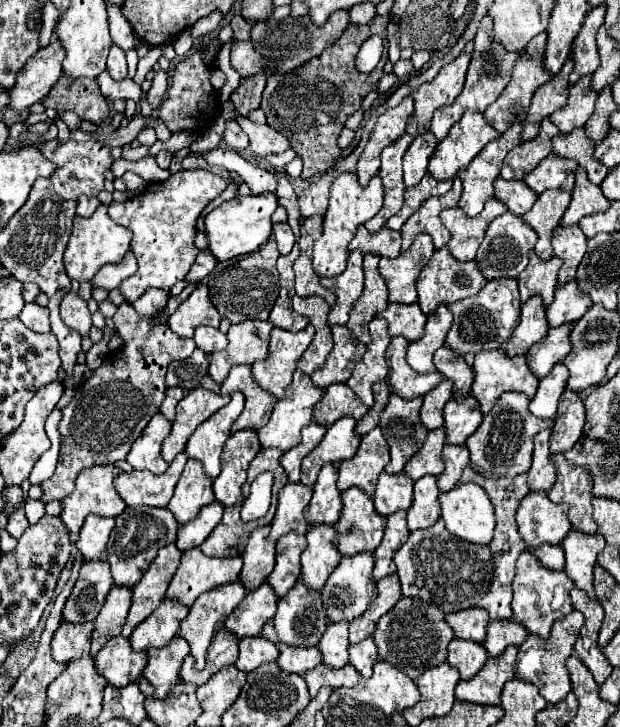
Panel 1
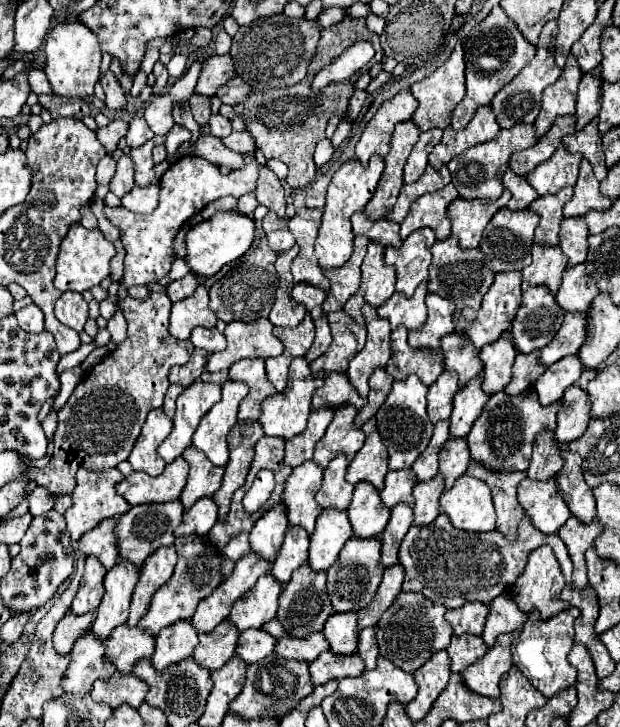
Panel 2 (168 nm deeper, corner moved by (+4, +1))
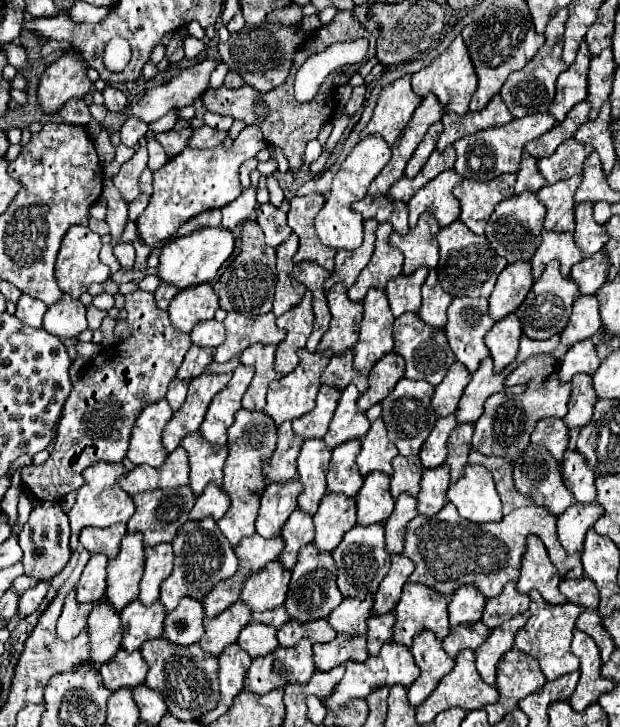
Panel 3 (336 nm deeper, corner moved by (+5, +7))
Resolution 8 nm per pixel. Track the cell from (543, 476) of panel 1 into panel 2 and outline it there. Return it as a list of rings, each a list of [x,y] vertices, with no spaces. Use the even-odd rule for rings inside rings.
[[[542,432],[534,440],[532,450],[532,462],[528,466],[528,478],[532,480],[548,480],[552,478],[560,468],[564,460],[560,456],[558,442],[554,438],[554,432]]]

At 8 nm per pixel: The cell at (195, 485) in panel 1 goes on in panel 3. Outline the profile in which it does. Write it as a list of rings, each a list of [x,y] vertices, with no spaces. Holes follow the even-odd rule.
[[[199,432],[183,438],[181,446],[189,454],[189,466],[191,466],[189,486],[195,492],[195,496],[199,496],[209,482],[221,486],[221,482],[223,482],[223,462],[227,458],[227,448],[215,450],[211,444],[201,440]]]

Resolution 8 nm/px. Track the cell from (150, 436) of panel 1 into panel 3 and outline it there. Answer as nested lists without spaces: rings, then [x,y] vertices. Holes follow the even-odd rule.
[[[159,400],[151,406],[147,406],[135,426],[133,426],[133,434],[131,434],[131,444],[129,444],[129,452],[127,458],[133,464],[149,464],[149,466],[161,466],[167,458],[167,452],[163,450],[161,444],[161,434],[167,426],[167,420],[171,420],[173,410],[169,408],[167,400]]]

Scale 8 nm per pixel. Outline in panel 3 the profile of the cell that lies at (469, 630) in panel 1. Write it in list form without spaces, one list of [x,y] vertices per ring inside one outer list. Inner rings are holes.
[[[471,586],[457,588],[449,602],[449,622],[451,626],[475,624],[481,620],[485,608],[485,596]]]

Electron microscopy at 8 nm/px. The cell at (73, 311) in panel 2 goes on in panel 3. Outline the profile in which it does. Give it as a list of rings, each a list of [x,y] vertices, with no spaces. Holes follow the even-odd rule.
[[[63,294],[45,312],[43,328],[47,332],[59,336],[59,338],[79,336],[79,332],[83,332],[87,328],[87,318],[85,318],[85,306],[83,306],[83,302],[67,296],[67,294]]]

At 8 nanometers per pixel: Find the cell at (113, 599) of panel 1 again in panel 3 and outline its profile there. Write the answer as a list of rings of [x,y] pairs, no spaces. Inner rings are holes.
[[[127,534],[121,540],[119,554],[107,564],[105,600],[113,606],[115,612],[121,612],[137,598],[143,562],[143,538],[139,534]]]

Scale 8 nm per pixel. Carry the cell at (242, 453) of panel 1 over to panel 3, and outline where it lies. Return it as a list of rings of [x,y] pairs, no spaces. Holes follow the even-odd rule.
[[[239,410],[235,414],[235,422],[227,430],[227,446],[229,454],[225,460],[225,478],[223,478],[223,490],[231,498],[229,512],[217,522],[219,532],[229,540],[233,548],[239,546],[239,542],[255,532],[255,520],[259,510],[259,498],[263,494],[263,476],[261,476],[261,460],[269,458],[275,448],[275,424],[271,424],[271,418],[267,418],[263,412],[247,412]]]

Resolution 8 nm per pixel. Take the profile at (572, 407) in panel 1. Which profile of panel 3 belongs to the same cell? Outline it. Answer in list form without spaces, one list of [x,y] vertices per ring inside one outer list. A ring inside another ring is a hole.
[[[575,374],[571,380],[571,398],[569,398],[569,412],[563,418],[567,428],[581,428],[591,422],[593,404],[597,402],[597,394],[591,386],[589,374]]]

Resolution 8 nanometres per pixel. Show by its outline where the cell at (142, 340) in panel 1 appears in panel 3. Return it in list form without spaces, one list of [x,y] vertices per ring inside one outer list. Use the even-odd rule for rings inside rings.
[[[137,288],[131,294],[125,294],[125,310],[127,310],[127,322],[131,326],[131,336],[109,346],[105,352],[95,356],[83,376],[73,382],[73,390],[63,406],[63,416],[57,428],[57,444],[53,452],[49,454],[47,462],[41,466],[23,466],[23,486],[39,500],[61,500],[65,494],[75,492],[83,484],[81,472],[87,466],[93,466],[101,460],[105,462],[121,462],[129,450],[129,438],[133,424],[141,410],[153,402],[159,402],[167,394],[169,382],[175,378],[179,364],[183,362],[189,346],[192,345],[189,334],[179,332],[171,328],[171,322],[167,318],[167,312],[161,310],[155,302],[153,292],[145,292]]]

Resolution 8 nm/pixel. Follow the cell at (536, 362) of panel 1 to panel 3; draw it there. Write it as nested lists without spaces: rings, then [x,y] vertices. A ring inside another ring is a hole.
[[[579,296],[573,304],[573,314],[569,318],[569,324],[561,332],[561,344],[565,344],[569,348],[579,340],[587,340],[593,334],[597,334],[599,328],[601,328],[601,320],[599,320],[597,298]]]

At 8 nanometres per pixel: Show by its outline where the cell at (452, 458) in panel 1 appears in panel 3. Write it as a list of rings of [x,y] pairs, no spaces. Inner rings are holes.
[[[459,424],[453,428],[449,440],[447,440],[447,466],[451,468],[451,482],[457,482],[463,476],[467,456],[471,452],[471,436],[473,436],[473,424]]]

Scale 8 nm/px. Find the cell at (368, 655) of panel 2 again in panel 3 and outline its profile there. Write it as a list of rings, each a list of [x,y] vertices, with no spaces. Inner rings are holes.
[[[383,614],[383,616],[371,616],[367,620],[367,650],[371,656],[379,654],[379,648],[389,642],[391,638],[391,628],[395,622],[395,614]]]

